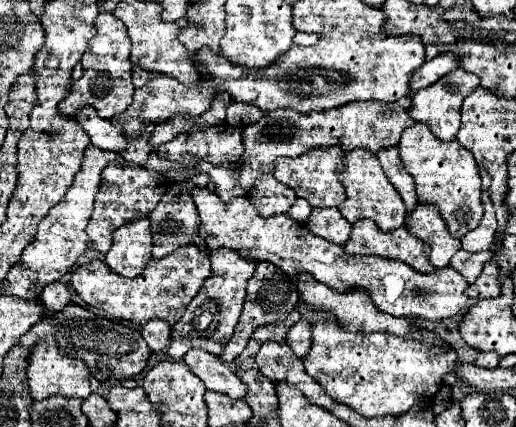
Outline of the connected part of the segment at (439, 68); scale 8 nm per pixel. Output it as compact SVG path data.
M440 54L430 62L424 62L424 66L420 66L410 80L410 94L416 94L420 88L426 88L430 84L434 84L436 80L440 80L444 74L448 74L448 70L460 68L460 62L452 56L452 54Z

